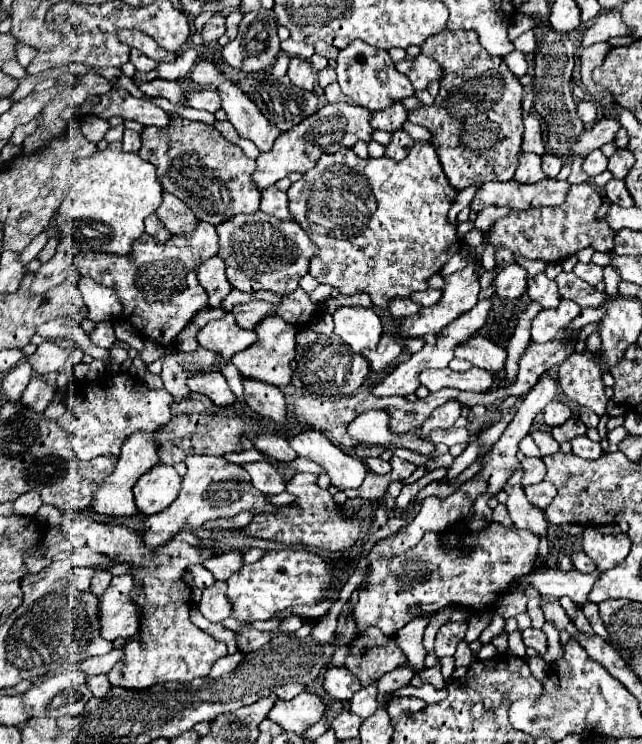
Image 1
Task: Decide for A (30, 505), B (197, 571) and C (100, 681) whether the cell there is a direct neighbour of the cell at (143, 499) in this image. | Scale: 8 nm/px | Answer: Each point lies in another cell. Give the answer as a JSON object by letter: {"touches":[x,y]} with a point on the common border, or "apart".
{"A":"apart","B":"apart","C":"apart"}

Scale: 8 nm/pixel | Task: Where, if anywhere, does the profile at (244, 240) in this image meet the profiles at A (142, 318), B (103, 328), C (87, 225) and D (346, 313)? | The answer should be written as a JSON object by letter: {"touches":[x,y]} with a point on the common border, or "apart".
{"A":{"touches":[218,240]},"B":"apart","C":"apart","D":"apart"}

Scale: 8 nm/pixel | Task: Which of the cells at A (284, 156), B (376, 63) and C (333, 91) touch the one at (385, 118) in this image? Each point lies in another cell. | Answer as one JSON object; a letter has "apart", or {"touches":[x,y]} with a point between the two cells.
{"A":{"touches":[369,121]},"B":{"touches":[386,106]},"C":"apart"}

